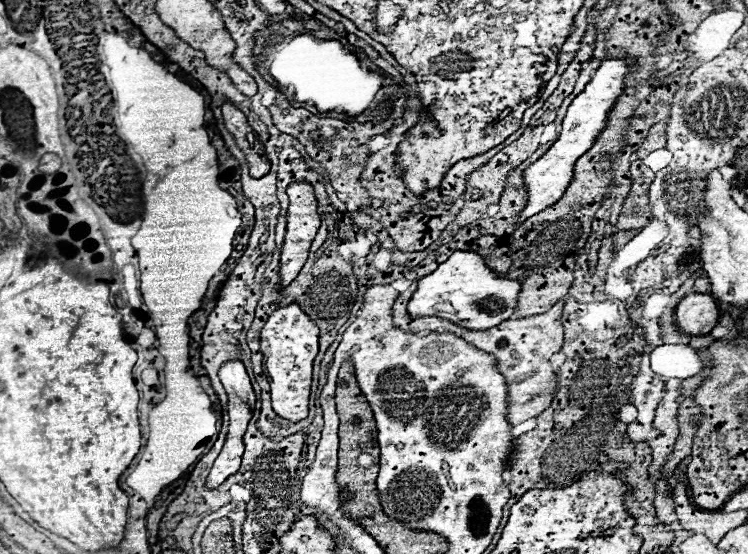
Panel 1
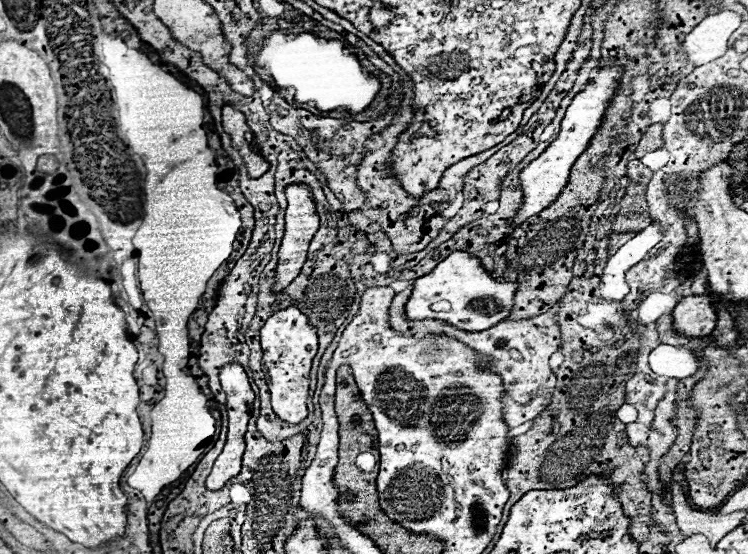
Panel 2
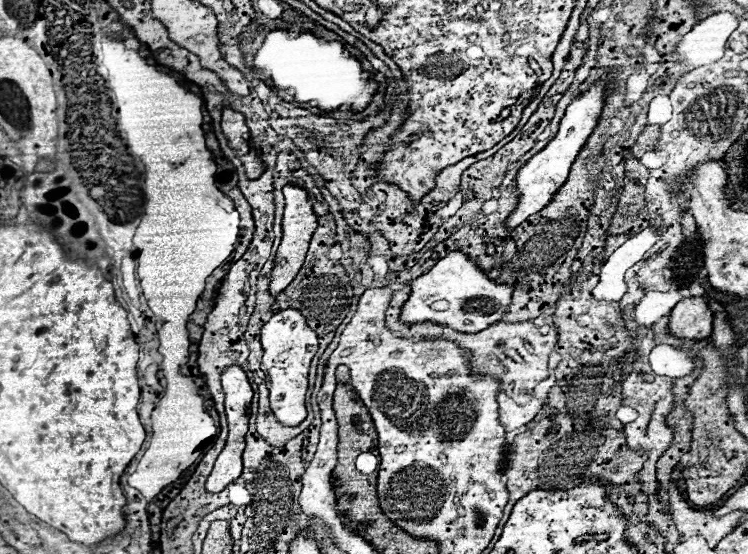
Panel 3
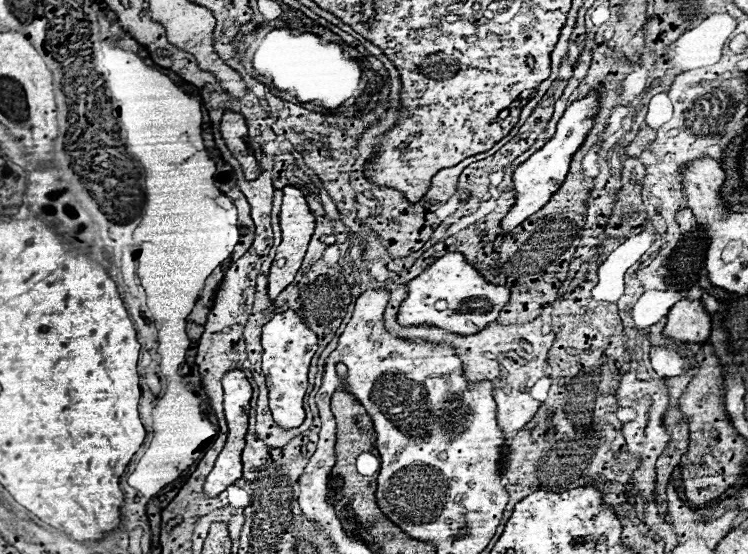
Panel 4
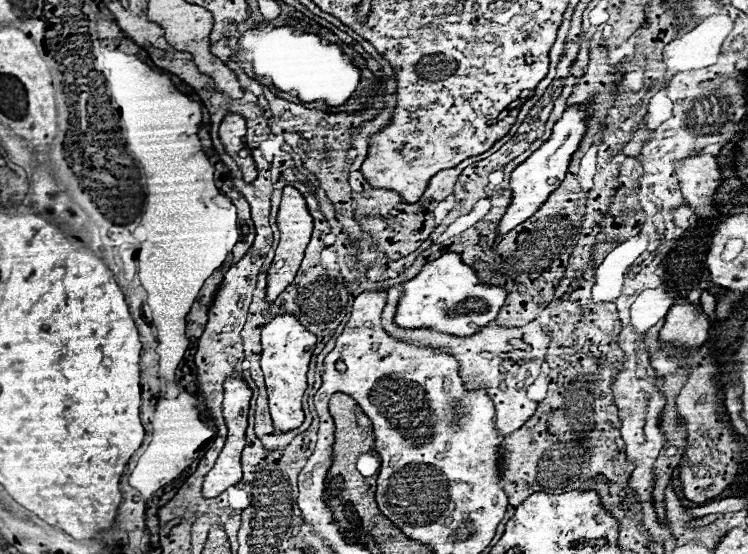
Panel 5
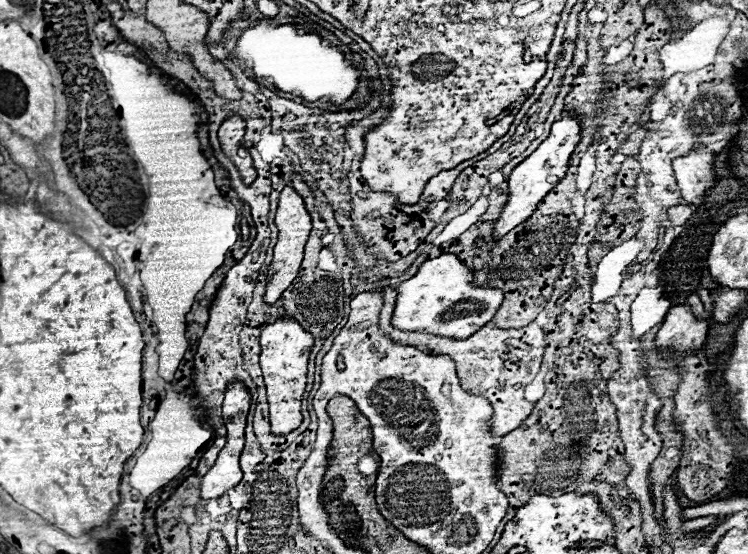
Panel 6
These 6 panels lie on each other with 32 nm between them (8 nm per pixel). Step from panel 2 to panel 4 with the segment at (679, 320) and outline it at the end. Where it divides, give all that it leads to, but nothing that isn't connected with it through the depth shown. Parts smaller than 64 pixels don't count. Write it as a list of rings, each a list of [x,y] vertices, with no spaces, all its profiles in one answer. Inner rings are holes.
[[[680,300],[668,312],[668,322],[662,330],[664,338],[688,344],[702,344],[710,336],[710,314],[704,310],[702,300]]]

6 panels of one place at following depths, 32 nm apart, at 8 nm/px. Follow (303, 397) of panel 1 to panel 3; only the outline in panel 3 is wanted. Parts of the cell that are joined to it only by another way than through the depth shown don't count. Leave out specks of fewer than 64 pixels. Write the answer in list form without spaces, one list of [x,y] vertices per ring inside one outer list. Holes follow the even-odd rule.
[[[288,308],[274,314],[262,326],[262,348],[262,370],[270,376],[270,382],[266,382],[270,390],[270,408],[282,426],[298,426],[306,418],[304,400],[308,390],[310,360],[318,350],[316,332],[306,326],[306,320],[298,310]]]

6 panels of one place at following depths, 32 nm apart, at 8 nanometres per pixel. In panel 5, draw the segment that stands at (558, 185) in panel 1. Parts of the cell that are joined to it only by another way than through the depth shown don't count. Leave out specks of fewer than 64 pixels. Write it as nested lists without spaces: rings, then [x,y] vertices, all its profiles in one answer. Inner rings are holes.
[[[570,106],[568,110],[564,110],[562,118],[554,124],[552,136],[534,154],[530,154],[520,166],[516,166],[516,170],[510,174],[512,200],[510,200],[504,216],[498,222],[498,236],[508,234],[520,222],[528,220],[540,208],[540,204],[546,202],[548,194],[558,188],[558,184],[566,176],[568,162],[570,162],[572,154],[576,152],[576,148],[578,148],[584,132],[586,132],[586,112],[580,106]]]

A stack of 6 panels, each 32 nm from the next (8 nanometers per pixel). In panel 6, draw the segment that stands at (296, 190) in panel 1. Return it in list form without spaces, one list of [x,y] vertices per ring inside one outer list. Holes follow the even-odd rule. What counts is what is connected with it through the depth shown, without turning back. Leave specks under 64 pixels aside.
[[[286,186],[280,192],[280,202],[278,202],[278,210],[276,210],[276,226],[278,226],[278,242],[274,246],[274,258],[272,264],[268,268],[268,280],[266,280],[266,292],[264,292],[264,302],[266,304],[274,304],[280,294],[294,282],[294,278],[298,276],[300,270],[300,262],[304,256],[304,244],[308,240],[308,234],[312,230],[312,222],[310,222],[310,214],[304,208],[304,200],[300,194],[296,194],[294,188]]]

